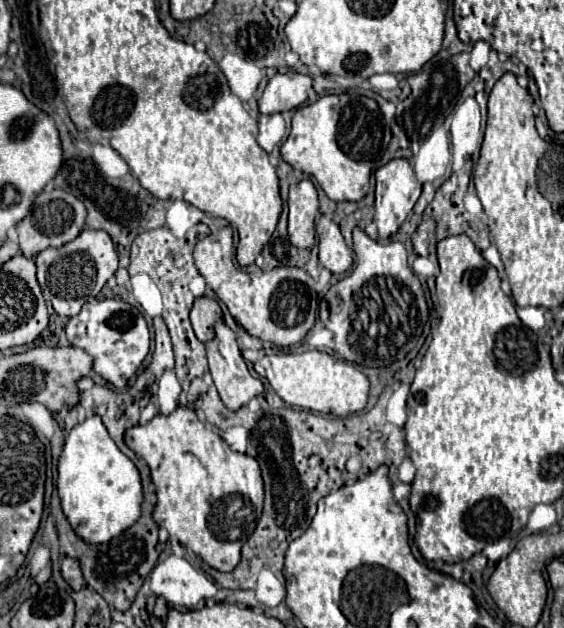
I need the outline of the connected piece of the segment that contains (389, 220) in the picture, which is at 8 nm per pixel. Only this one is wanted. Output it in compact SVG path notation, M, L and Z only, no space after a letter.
M392 159L392 161L388 161L384 167L376 169L374 176L376 180L374 223L377 225L380 239L384 241L384 239L388 239L392 233L396 233L400 229L400 225L406 219L406 215L412 211L416 199L420 197L422 185L416 181L414 169L410 167L410 163L406 159Z

